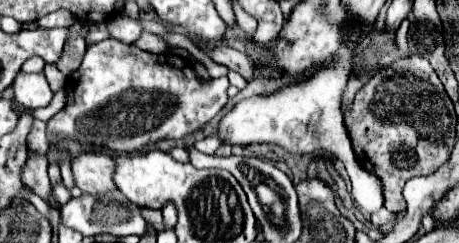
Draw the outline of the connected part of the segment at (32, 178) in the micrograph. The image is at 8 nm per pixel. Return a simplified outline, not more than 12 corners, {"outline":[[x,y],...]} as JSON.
{"outline":[[28,153],[22,181],[44,201],[50,199],[46,157]]}

